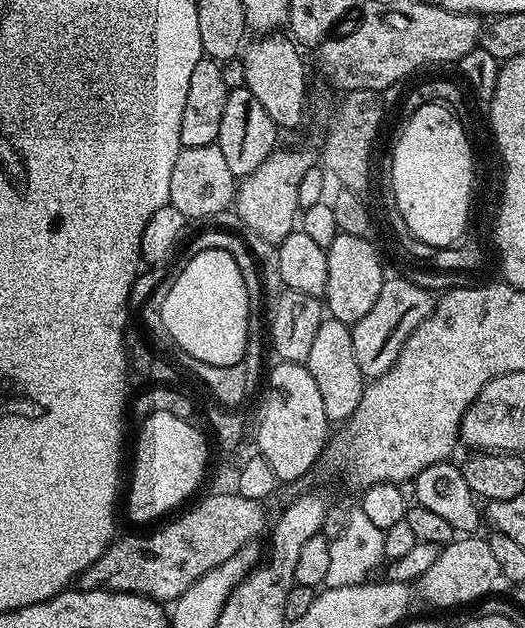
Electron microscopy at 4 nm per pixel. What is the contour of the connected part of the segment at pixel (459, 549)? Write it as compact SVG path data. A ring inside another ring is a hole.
M457 537L452 543L444 544L435 565L415 580L415 591L417 587L423 602L433 607L457 607L460 603L484 600L490 594L488 591L499 583L501 570L491 553L488 538L473 538L477 537Z

